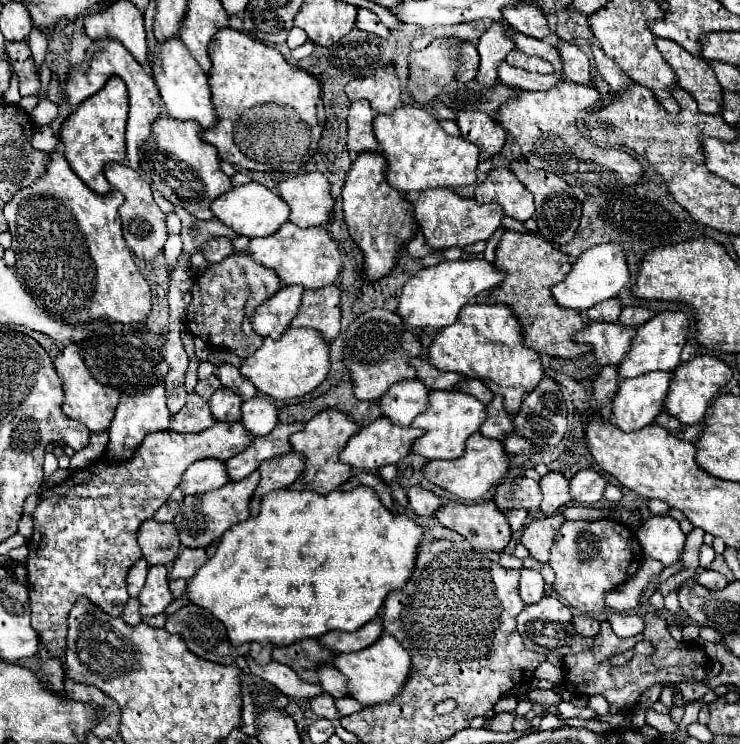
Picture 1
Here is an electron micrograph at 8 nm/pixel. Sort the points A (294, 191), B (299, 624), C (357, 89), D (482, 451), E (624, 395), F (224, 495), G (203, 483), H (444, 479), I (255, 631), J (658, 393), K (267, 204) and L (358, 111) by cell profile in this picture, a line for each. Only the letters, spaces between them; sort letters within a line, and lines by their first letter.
A
B I
C
D H
E J
F
G
K
L

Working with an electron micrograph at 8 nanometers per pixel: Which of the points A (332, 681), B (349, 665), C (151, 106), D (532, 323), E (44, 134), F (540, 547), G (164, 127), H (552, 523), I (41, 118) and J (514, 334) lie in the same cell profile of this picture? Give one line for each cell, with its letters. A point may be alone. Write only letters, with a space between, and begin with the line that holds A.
A
B
C
D
E
F H
G
I
J

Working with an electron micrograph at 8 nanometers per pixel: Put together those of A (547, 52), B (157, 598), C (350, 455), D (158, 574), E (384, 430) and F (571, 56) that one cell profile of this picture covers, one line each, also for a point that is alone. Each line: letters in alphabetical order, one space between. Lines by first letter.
A
B D
C E
F

